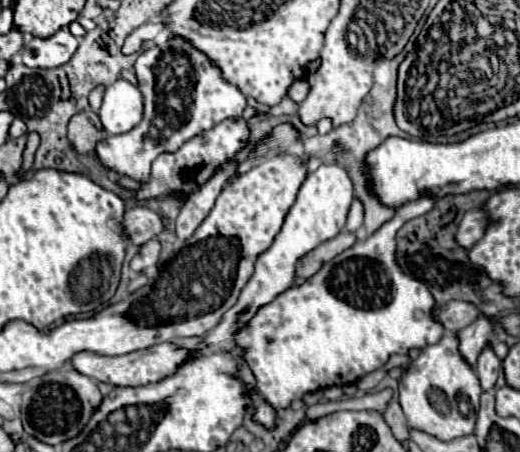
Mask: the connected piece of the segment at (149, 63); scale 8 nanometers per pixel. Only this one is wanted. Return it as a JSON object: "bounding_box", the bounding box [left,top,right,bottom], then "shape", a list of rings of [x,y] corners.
{"bounding_box":[96,39,246,181],"shape":[[[170,39],[166,45],[154,45],[136,61],[138,87],[144,95],[144,119],[128,133],[110,135],[96,145],[96,157],[102,167],[134,181],[150,181],[152,161],[160,153],[174,153],[186,141],[202,131],[214,129],[228,117],[240,117],[246,109],[246,97],[226,83],[206,55],[194,51],[184,39]]]}

